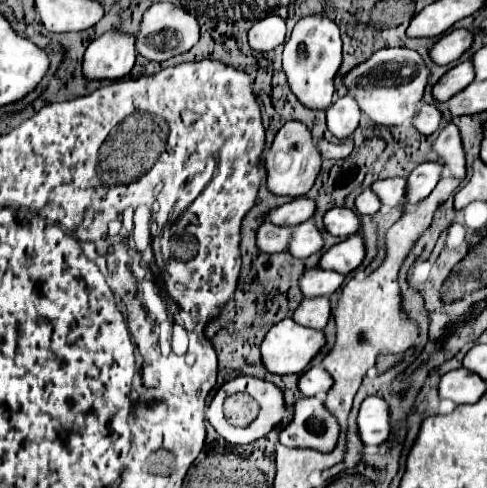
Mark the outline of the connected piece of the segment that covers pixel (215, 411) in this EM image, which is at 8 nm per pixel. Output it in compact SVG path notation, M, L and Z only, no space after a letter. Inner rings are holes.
M236 376L232 380L224 382L218 388L218 392L214 394L214 398L212 398L210 406L208 406L208 412L206 412L208 422L230 444L250 444L250 442L262 438L268 430L272 430L276 424L280 424L284 420L284 416L286 416L286 410L284 410L282 392L274 384L258 380L258 378L250 378L250 376ZM230 392L250 392L250 396L254 396L254 400L258 400L258 416L254 420L250 420L250 424L246 424L246 428L234 428L234 424L226 424L226 420L222 420L222 400L226 400L226 396L230 396Z

